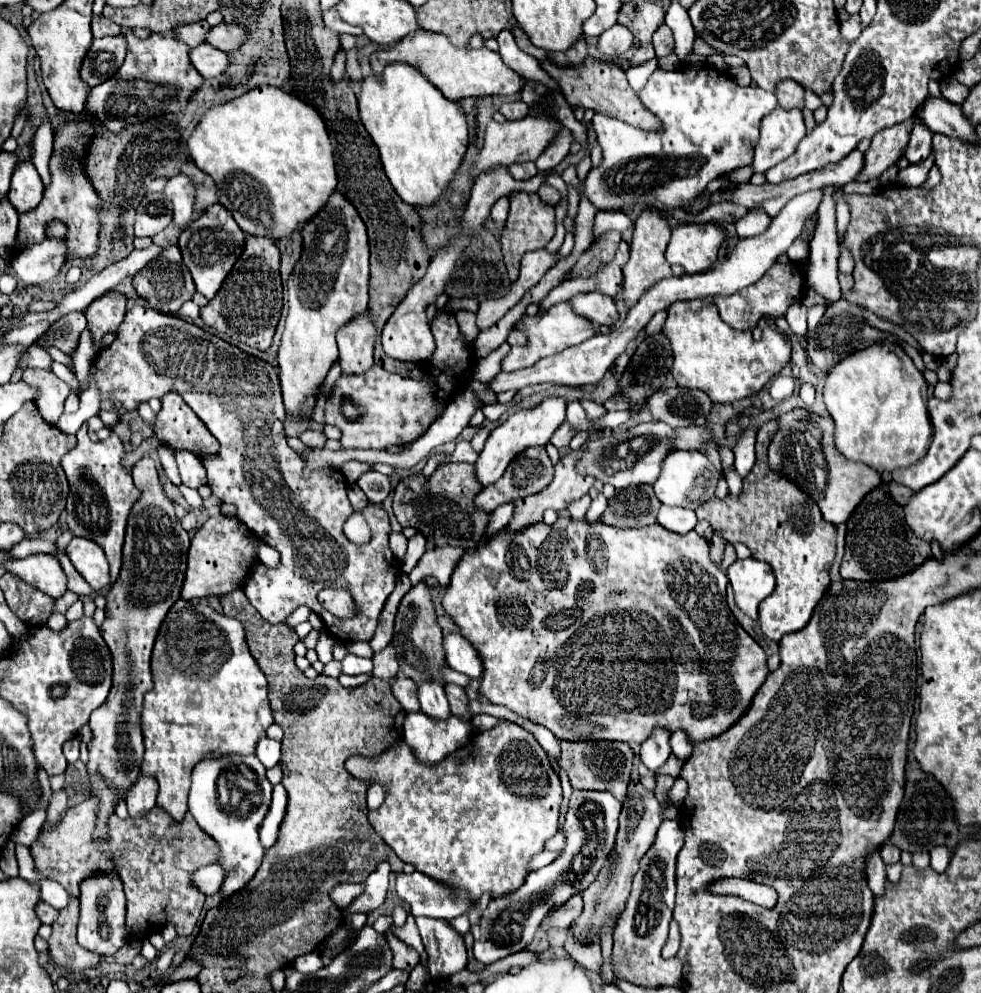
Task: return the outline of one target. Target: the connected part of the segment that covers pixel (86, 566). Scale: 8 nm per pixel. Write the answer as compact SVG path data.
M74 537L66 545L64 553L72 561L76 571L90 583L94 591L102 591L108 587L110 569L108 569L108 561L100 545L84 537Z

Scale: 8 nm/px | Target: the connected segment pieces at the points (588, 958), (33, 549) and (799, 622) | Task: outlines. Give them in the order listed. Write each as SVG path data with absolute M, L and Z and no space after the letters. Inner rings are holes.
M572 929L567 930L567 939L565 941L564 948L571 955L571 957L583 968L588 971L600 973L601 966L603 964L603 958L601 953L601 947L598 944L592 944L588 946L581 945L572 933Z
M22 539L16 547L12 547L12 551L8 551L16 557L28 557L28 555L34 555L34 553L48 553L52 557L58 557L58 545L52 543L52 541L44 541L44 539Z
M768 421L760 427L758 439L756 439L756 463L752 471L744 477L744 485L738 495L726 495L724 499L712 497L710 501L706 501L696 509L697 519L708 521L714 533L720 533L726 543L732 543L732 545L744 543L752 551L752 557L772 565L776 575L776 589L770 597L766 597L766 601L762 601L760 619L758 619L762 633L772 641L780 641L782 635L786 633L800 631L810 621L814 607L830 587L828 571L836 557L836 527L822 519L818 505L806 493L802 493L794 483L790 483L786 477L782 477L780 473L768 467L766 451L776 431L778 431L778 421Z

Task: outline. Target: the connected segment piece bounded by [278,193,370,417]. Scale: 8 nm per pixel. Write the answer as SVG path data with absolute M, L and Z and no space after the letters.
M334 193L328 205L314 217L310 229L302 229L302 235L304 253L288 279L290 311L278 349L284 405L288 415L294 417L312 415L314 399L318 397L330 367L338 361L338 329L368 309L370 277L366 225L344 195Z

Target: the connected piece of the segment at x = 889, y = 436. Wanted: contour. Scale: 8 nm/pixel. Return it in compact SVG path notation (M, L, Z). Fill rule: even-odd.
M894 343L874 345L870 349L862 349L842 359L838 365L830 369L824 385L824 403L836 423L834 439L838 451L850 461L864 463L876 469L878 473L894 471L920 461L926 455L932 437L932 425L926 409L926 401L928 401L926 387L928 387L926 379L914 367L912 359Z

